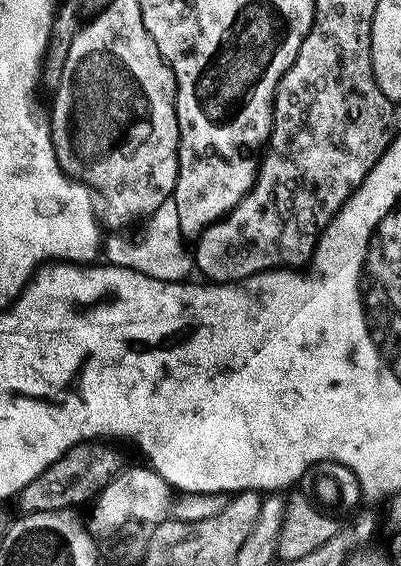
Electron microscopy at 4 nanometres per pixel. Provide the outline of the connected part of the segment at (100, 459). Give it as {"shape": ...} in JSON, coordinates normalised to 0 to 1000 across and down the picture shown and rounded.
{"shape":[[[249,779],[212,781],[207,786],[190,786],[185,792],[162,799],[157,806],[130,818],[105,839],[90,841],[85,848],[77,848],[75,853],[42,873],[40,889],[45,889],[52,899],[47,905],[60,910],[75,906],[162,905],[165,901],[187,898],[190,894],[185,892],[200,892],[214,885],[217,889],[227,887],[304,829],[292,797],[264,786],[272,784]]]}

